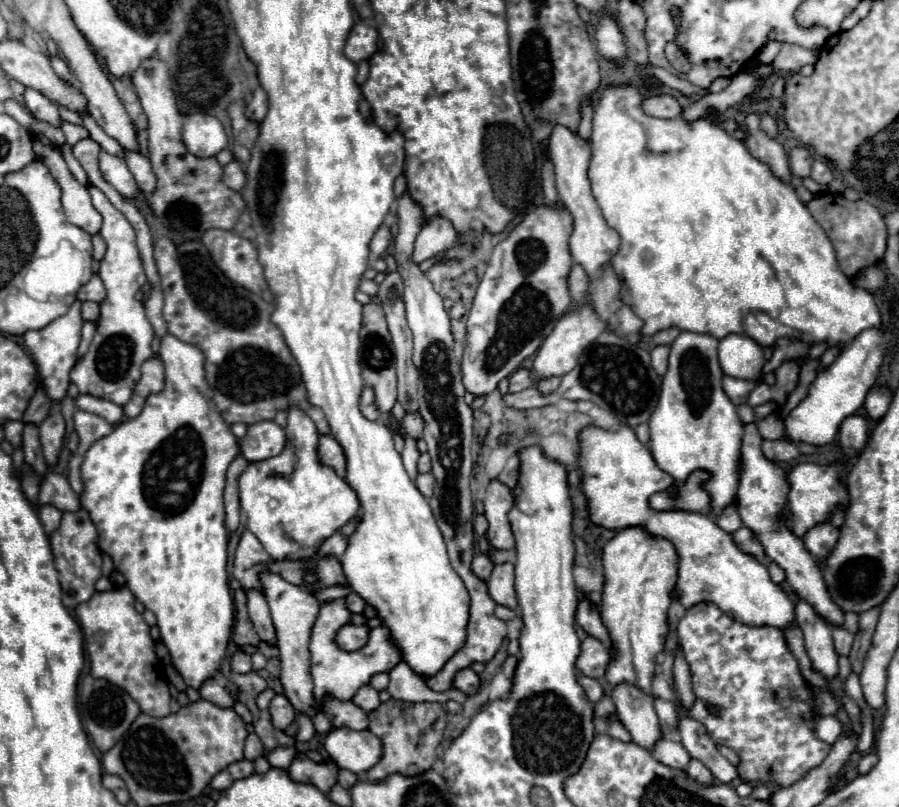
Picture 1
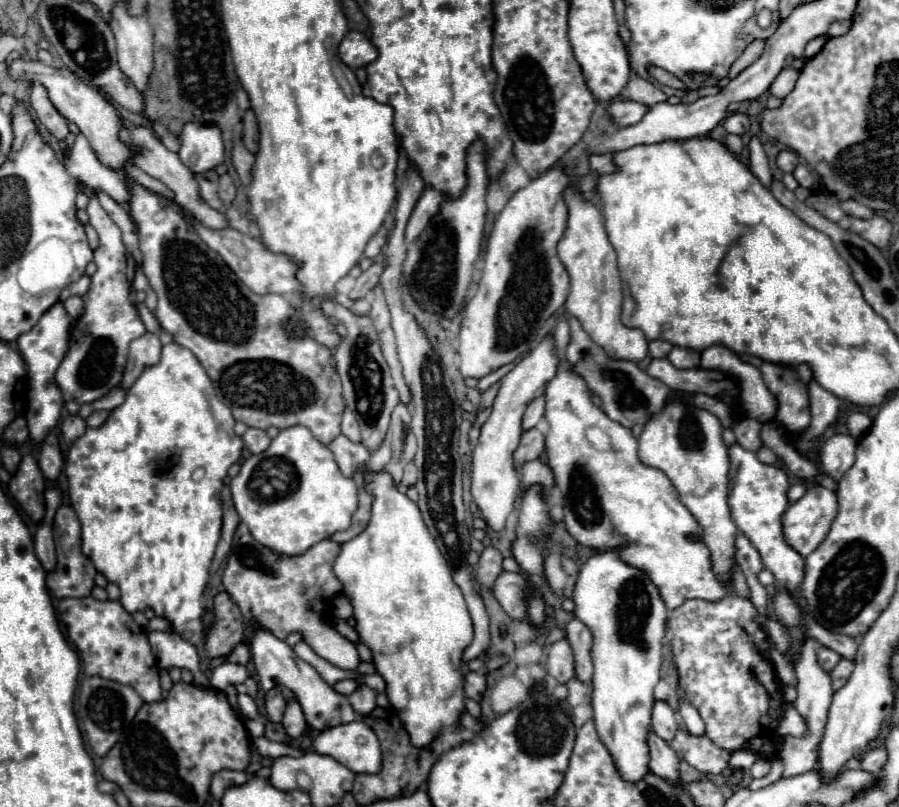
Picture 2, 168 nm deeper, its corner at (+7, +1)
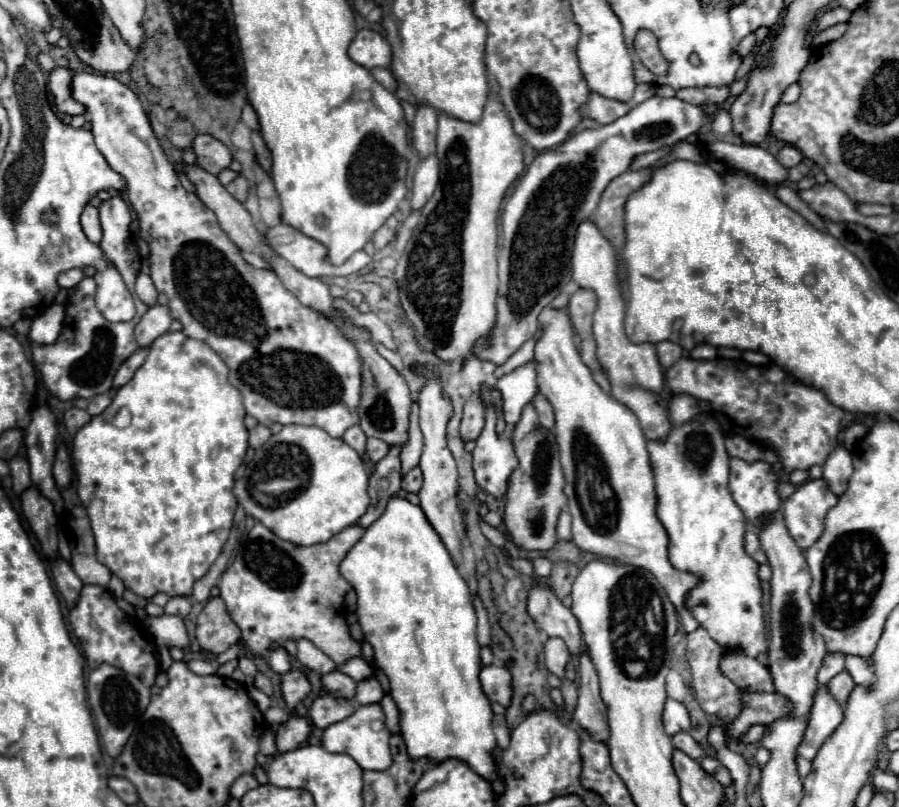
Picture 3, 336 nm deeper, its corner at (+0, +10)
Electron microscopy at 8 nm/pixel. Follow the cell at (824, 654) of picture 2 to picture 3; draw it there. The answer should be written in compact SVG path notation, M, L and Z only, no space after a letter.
M828 652L820 670L818 670L818 682L828 684L832 676L836 676L840 670L844 670L844 654L842 652Z

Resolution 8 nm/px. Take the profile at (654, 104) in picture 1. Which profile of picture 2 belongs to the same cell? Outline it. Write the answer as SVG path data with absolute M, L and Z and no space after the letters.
M611 101L607 105L607 113L611 115L611 123L615 129L635 125L645 115L647 107L635 101Z

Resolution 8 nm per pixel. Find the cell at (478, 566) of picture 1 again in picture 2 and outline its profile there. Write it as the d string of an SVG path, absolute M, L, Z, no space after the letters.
M491 545L485 547L485 551L481 553L479 563L477 563L477 581L483 587L493 587L497 575L501 575L501 571L503 571L501 563L503 563L503 555Z

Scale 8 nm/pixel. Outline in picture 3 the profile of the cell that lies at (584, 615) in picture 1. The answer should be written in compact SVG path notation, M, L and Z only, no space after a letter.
M588 652L578 656L578 704L574 710L574 720L586 728L592 738L606 742L608 724L606 724L606 706L600 698L600 680L594 668L594 662Z

